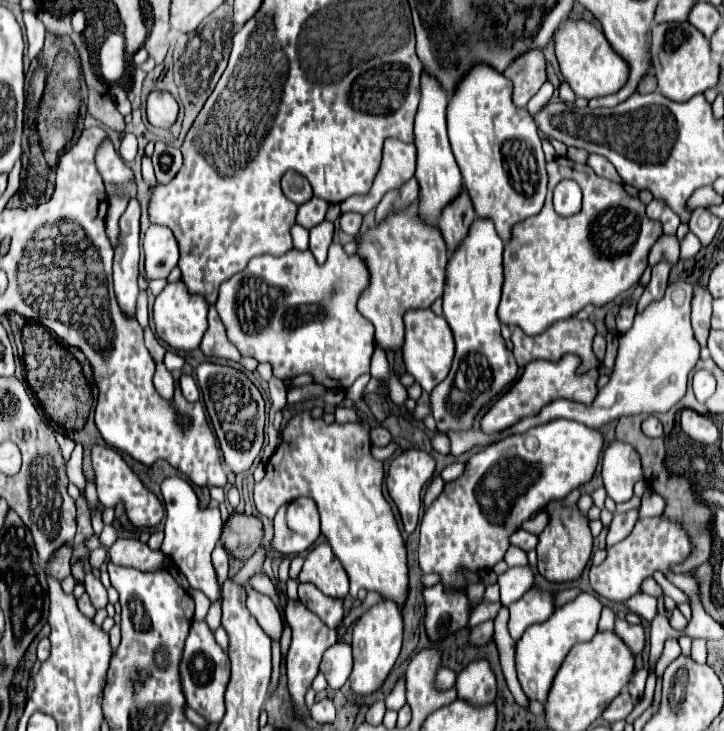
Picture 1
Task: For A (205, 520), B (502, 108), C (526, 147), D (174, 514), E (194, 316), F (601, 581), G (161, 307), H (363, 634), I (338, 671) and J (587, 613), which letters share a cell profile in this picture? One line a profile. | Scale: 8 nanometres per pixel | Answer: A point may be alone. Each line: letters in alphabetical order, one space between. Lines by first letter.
A D
B C
E G
F
H
I
J

